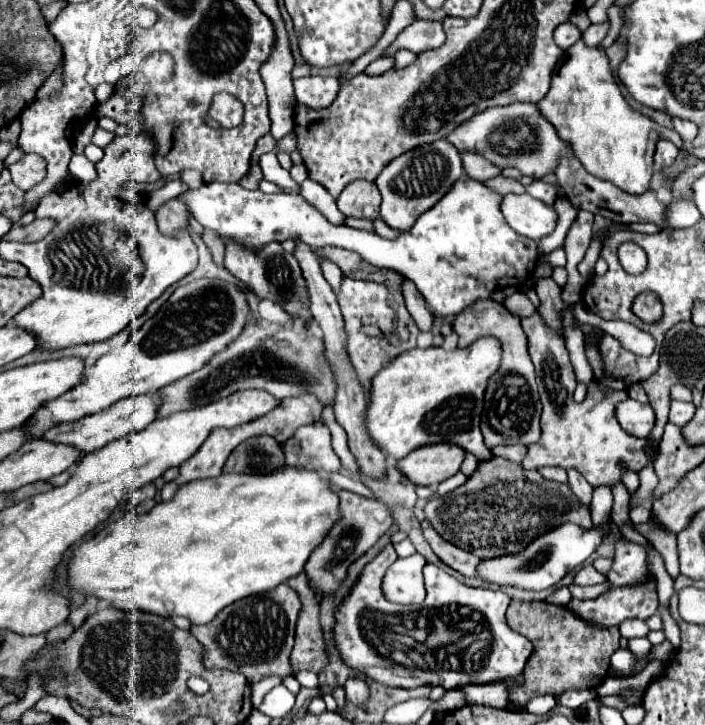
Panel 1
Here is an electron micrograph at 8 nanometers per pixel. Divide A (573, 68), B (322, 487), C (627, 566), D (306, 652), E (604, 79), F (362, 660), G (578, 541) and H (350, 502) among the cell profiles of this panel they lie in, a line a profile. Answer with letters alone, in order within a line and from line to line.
A E
B
C
D
F
G
H

